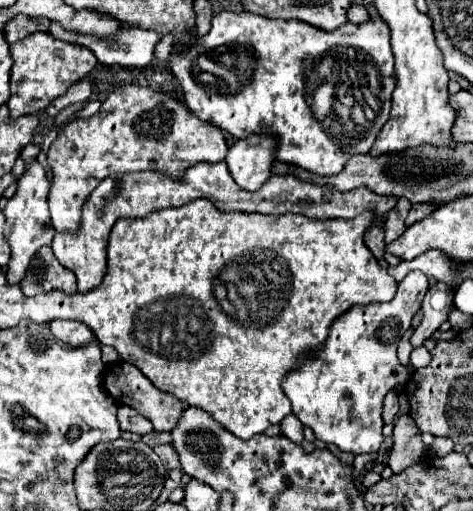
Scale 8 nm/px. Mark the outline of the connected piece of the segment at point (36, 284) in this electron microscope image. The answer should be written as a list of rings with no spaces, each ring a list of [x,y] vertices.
[[[42,246],[34,258],[30,260],[30,266],[26,270],[24,280],[20,282],[26,296],[34,296],[40,292],[50,290],[66,290],[76,292],[76,276],[68,268],[64,268],[58,258],[54,256],[50,246]]]

